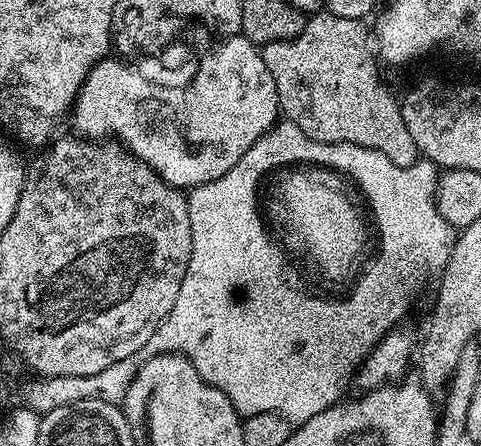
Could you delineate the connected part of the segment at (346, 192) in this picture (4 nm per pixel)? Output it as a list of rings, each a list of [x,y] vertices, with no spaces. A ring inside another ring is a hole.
[[[283,118],[270,127],[268,133],[258,138],[256,145],[252,145],[252,149],[248,149],[248,153],[244,153],[244,157],[240,157],[240,161],[236,161],[236,165],[232,165],[232,169],[228,169],[224,177],[216,177],[216,181],[208,181],[189,192],[186,204],[188,205],[188,221],[192,221],[192,253],[186,266],[184,281],[180,285],[180,293],[176,293],[176,305],[172,305],[166,320],[159,325],[156,333],[152,333],[148,345],[144,345],[132,357],[124,357],[124,361],[116,361],[116,365],[108,365],[108,369],[102,369],[100,373],[37,378],[25,387],[23,404],[40,415],[65,404],[79,403],[80,400],[100,400],[117,404],[125,395],[128,385],[134,380],[134,375],[143,363],[157,355],[175,354],[184,356],[205,383],[223,391],[228,401],[232,401],[232,405],[238,410],[239,416],[245,417],[267,411],[277,413],[280,417],[284,417],[284,421],[297,425],[316,417],[316,413],[324,413],[324,409],[334,406],[343,398],[342,390],[352,383],[356,372],[365,363],[375,345],[395,330],[399,326],[398,322],[409,313],[410,306],[413,305],[418,290],[425,285],[426,279],[432,278],[433,280],[448,265],[448,257],[452,257],[456,229],[448,225],[448,221],[440,215],[436,198],[439,178],[440,169],[429,159],[419,158],[418,162],[410,167],[392,165],[392,161],[388,161],[384,153],[376,153],[376,149],[364,149],[360,145],[351,143],[316,141],[308,137],[308,133],[300,129],[300,125],[296,125],[291,119]],[[316,161],[334,163],[334,167],[342,167],[342,169],[328,171],[315,165]],[[254,197],[258,201],[256,203],[258,213],[269,217],[271,224],[276,228],[278,251],[274,251],[274,247],[266,243],[269,235],[262,235],[262,227],[258,227],[258,215],[254,215]],[[368,263],[374,263],[374,268],[370,271],[370,275],[366,275],[366,279],[362,279],[358,291],[354,291],[354,296],[346,299],[346,303],[334,303],[336,295],[346,291],[358,279],[358,273],[360,273],[358,265],[366,267]]]

